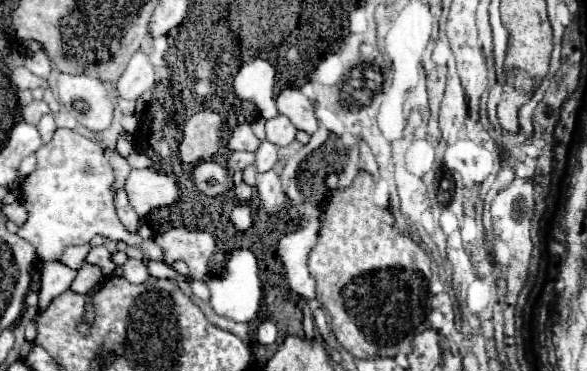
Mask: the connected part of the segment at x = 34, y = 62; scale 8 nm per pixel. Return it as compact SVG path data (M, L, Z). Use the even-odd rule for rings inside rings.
M39 50L39 52L35 52L33 56L29 56L29 60L27 60L27 68L29 68L33 74L37 74L37 76L47 78L47 76L51 74L53 64L51 64L49 56L47 56L43 50Z

